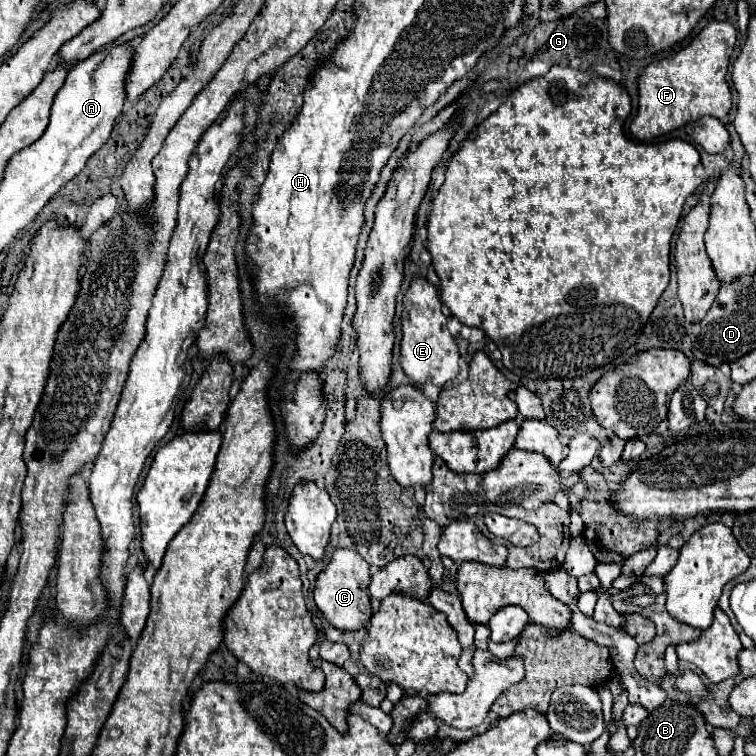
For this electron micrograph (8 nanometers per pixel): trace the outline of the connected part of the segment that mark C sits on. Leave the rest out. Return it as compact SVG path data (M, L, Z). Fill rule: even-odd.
M337 549L333 553L327 569L317 577L317 585L313 591L313 599L317 603L317 609L339 631L363 629L365 623L373 615L371 597L367 593L369 581L371 581L369 565L363 561L363 557L359 553L353 553L351 549Z

